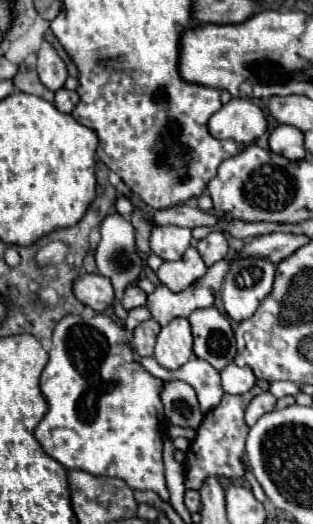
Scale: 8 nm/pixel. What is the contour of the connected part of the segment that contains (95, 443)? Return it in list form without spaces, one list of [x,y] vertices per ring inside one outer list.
[[[105,314],[65,316],[53,330],[53,348],[49,352],[49,362],[41,374],[39,386],[47,402],[47,412],[33,434],[43,450],[65,468],[79,468],[101,476],[117,476],[125,480],[131,488],[153,490],[163,502],[169,504],[169,492],[165,486],[161,460],[161,440],[167,428],[159,400],[161,380],[149,376],[141,368],[137,356],[129,346],[131,336],[131,330],[113,322]]]

